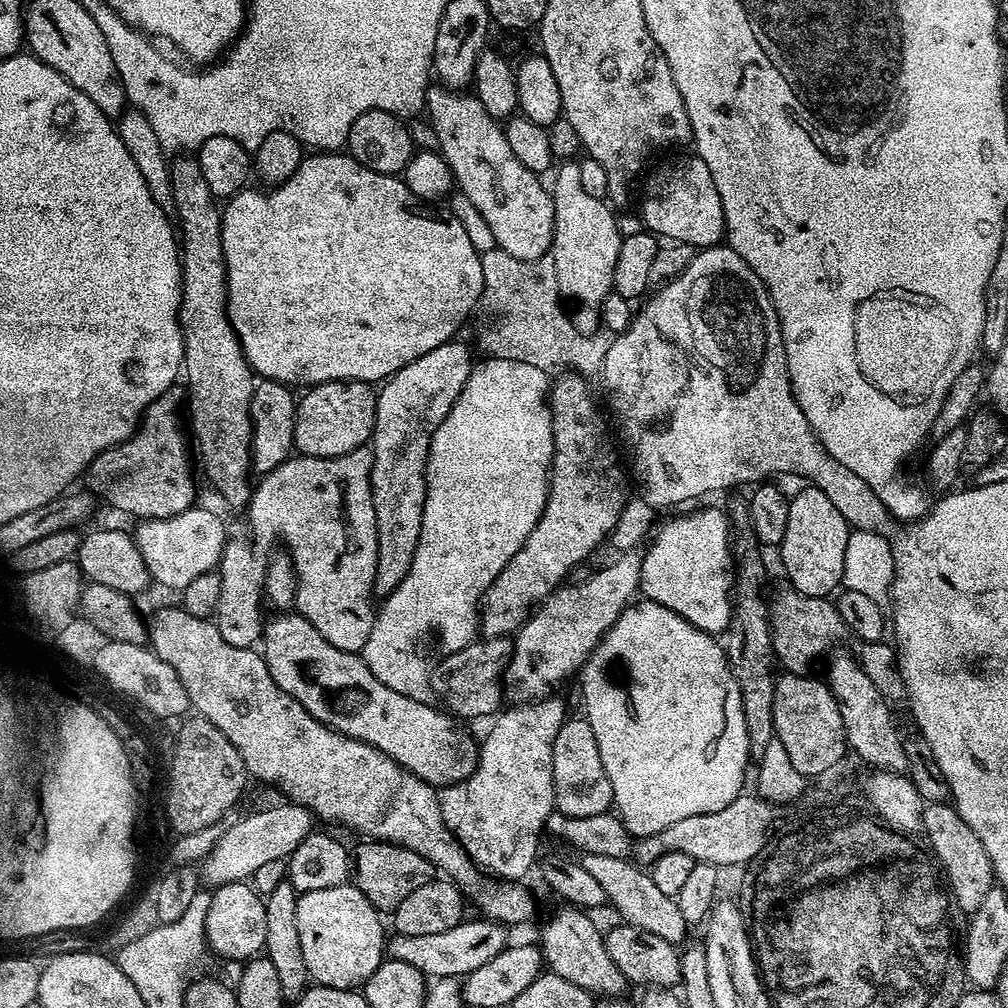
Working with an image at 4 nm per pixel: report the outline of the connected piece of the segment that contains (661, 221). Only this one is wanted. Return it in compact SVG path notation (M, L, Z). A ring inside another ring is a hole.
M695 154L658 169L649 178L640 200L640 216L644 219L643 227L657 237L668 242L684 240L698 250L719 245L726 236L718 186L710 178L710 166Z

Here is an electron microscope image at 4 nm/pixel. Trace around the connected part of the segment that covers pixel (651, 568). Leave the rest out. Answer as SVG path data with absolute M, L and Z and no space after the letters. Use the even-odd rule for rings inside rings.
M700 508L662 524L651 537L652 545L650 540L644 549L639 589L643 599L674 610L699 632L727 632L734 607L734 557L727 511Z

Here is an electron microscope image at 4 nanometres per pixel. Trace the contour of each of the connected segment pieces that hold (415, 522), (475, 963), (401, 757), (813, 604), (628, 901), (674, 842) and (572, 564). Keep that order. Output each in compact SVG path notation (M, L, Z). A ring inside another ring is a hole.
M460 338L447 340L442 346L422 354L414 362L402 366L393 376L379 385L376 393L376 428L372 432L370 451L372 454L372 505L378 526L378 566L374 578L373 593L377 597L389 596L406 578L414 562L414 552L418 550L418 538L422 534L422 510L426 502L428 485L428 455L434 430L442 426L446 414L458 402L458 394L468 381L468 373L474 367L474 360L468 357L468 348Z
M487 918L475 919L465 919L464 923L454 926L454 930L442 930L442 934L418 934L417 936L393 935L393 940L391 937L386 944L387 955L394 960L410 962L410 966L414 966L428 978L438 976L463 978L468 976L474 970L478 970L478 966L482 966L485 962L490 962L490 958L495 958L498 954L502 954L502 950L509 947L510 944L510 939L508 940L509 929L505 925L498 924L495 920Z
M296 610L276 614L263 625L263 644L263 658L278 686L327 728L372 744L433 786L463 785L476 772L480 758L477 741L472 741L471 734L463 732L447 711L406 698L406 694L390 690L386 682L378 682L363 655L330 646L307 615L299 616Z
M791 586L784 589L776 596L776 601L770 604L770 627L772 630L772 650L777 661L785 664L787 671L792 674L804 674L820 655L823 657L829 650L835 649L836 644L843 636L849 635L848 627L842 622L835 603L831 599L822 596L807 596L796 591Z
M589 852L583 853L578 862L601 884L602 890L606 890L607 903L616 907L623 923L638 926L640 930L650 930L650 934L658 934L658 938L666 938L666 942L677 946L685 943L684 935L690 932L690 926L686 918L682 918L682 910L678 910L676 898L662 894L662 890L654 886L652 875L639 863L628 858L610 858L610 854Z
M759 794L748 795L734 798L730 806L717 812L694 814L694 818L682 818L682 822L674 822L674 826L666 826L666 830L639 837L634 844L635 859L641 865L651 866L662 854L681 852L690 854L697 864L715 864L721 870L727 870L731 864L751 864L777 823L777 809Z
M560 374L551 381L548 407L552 410L552 429L554 430L556 452L552 456L546 506L542 510L540 521L530 532L530 538L526 538L522 550L518 550L518 554L514 554L514 558L510 558L510 562L503 564L497 571L494 582L485 590L480 600L478 625L480 624L479 635L481 637L511 637L517 633L521 624L533 611L534 605L547 600L603 540L607 541L611 537L622 510L629 502L629 473L625 465L624 468L620 465L619 454L612 449L612 436L608 433L609 421L602 408L602 413L600 413L599 406L592 401L592 392L588 389L588 384L589 381L579 374Z

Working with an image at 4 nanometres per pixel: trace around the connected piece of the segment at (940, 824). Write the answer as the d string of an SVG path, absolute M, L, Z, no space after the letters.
M948 802L927 803L923 812L921 829L928 838L927 845L937 856L942 857L948 887L952 891L956 905L964 914L971 914L982 904L986 894L995 885L993 867L990 866L990 860L982 847L982 842L979 842L978 836L974 834L970 826L963 822L955 805Z

